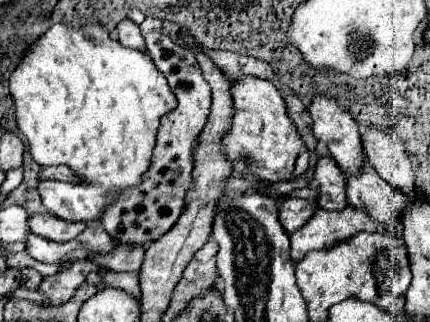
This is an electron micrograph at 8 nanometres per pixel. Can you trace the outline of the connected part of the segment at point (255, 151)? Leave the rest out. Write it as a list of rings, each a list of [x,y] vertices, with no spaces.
[[[242,76],[232,86],[234,120],[232,130],[224,136],[224,152],[240,174],[250,174],[266,182],[300,178],[308,170],[308,148],[296,132],[294,122],[286,112],[286,102],[268,80]]]

